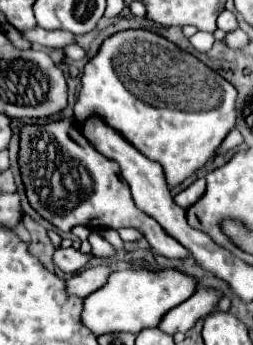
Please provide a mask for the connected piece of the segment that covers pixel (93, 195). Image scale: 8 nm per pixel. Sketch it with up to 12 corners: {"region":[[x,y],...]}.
{"region":[[73,118],[19,126],[29,204],[61,232],[139,228],[187,250],[141,212],[119,164]]}

